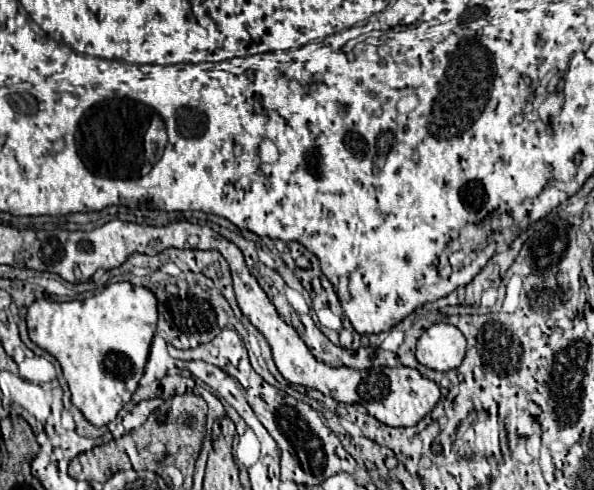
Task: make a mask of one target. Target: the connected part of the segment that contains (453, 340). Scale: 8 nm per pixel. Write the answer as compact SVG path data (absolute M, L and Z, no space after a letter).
M437 323L419 337L415 357L435 371L455 369L465 357L465 337L455 325Z

